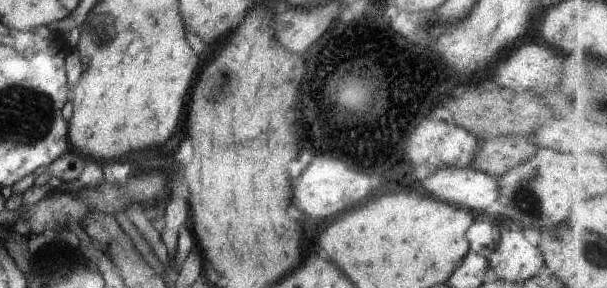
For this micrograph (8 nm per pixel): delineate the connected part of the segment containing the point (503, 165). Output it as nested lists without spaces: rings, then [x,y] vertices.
[[[497,137],[481,142],[482,151],[471,163],[473,170],[496,178],[513,170],[536,154],[536,145],[528,137]]]

